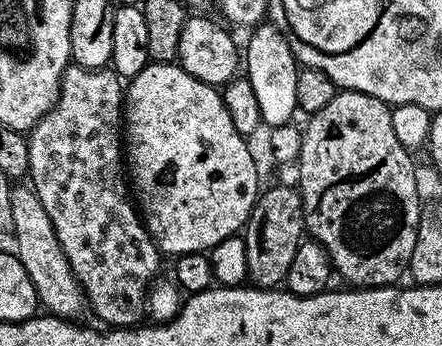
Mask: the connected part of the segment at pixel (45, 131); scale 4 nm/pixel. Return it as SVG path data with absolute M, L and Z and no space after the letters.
M70 64L64 70L64 75L60 77L60 94L56 97L56 103L50 108L50 112L46 112L42 116L42 120L38 120L38 124L32 127L27 135L28 147L30 148L30 164L28 165L27 177L32 178L32 181L30 181L31 190L36 194L38 200L42 202L42 206L46 208L47 215L50 216L54 232L57 233L58 244L61 245L62 252L65 253L65 258L69 261L74 276L80 282L81 289L84 290L87 305L105 322L105 327L108 328L132 328L145 317L145 302L149 287L152 286L154 279L160 274L158 272L160 270L160 261L162 261L160 249L152 241L150 232L144 226L143 217L138 213L137 207L130 197L130 186L125 181L126 174L122 169L122 107L125 101L126 94L122 89L122 78L112 68L91 70L90 68Z

